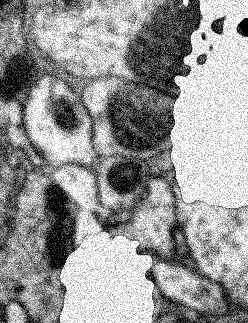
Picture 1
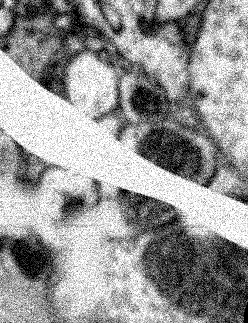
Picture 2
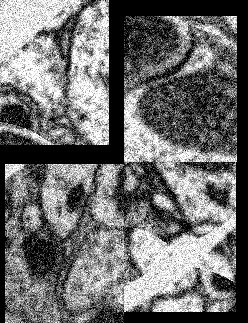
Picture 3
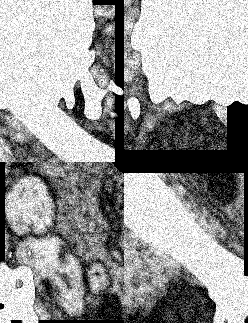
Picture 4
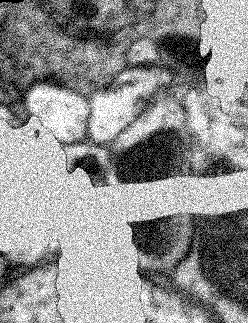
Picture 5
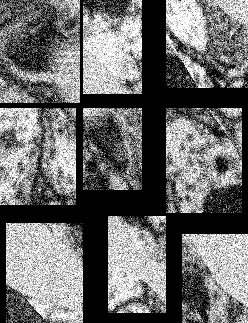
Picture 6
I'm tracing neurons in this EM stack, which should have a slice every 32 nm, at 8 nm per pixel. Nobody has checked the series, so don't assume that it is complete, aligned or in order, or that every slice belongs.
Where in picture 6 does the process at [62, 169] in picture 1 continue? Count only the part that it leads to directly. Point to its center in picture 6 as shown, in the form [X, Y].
[183, 15]

